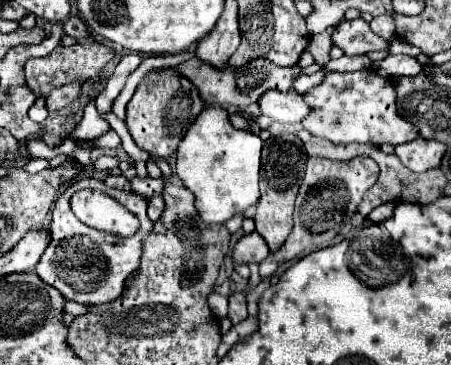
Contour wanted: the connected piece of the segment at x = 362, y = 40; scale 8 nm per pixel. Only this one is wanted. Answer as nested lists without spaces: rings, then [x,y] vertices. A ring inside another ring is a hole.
[[[362,18],[342,20],[332,30],[334,46],[342,48],[346,56],[362,56],[372,50],[388,50],[388,42],[370,30],[370,24]]]

